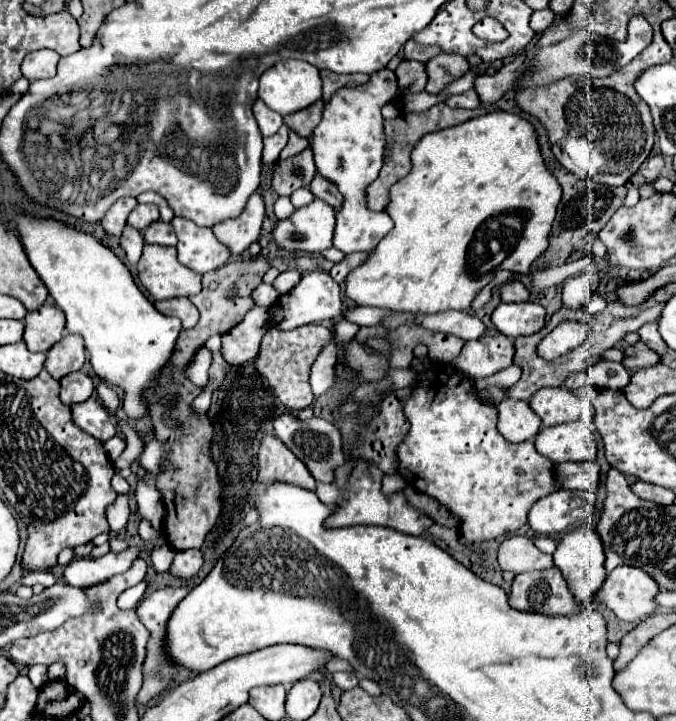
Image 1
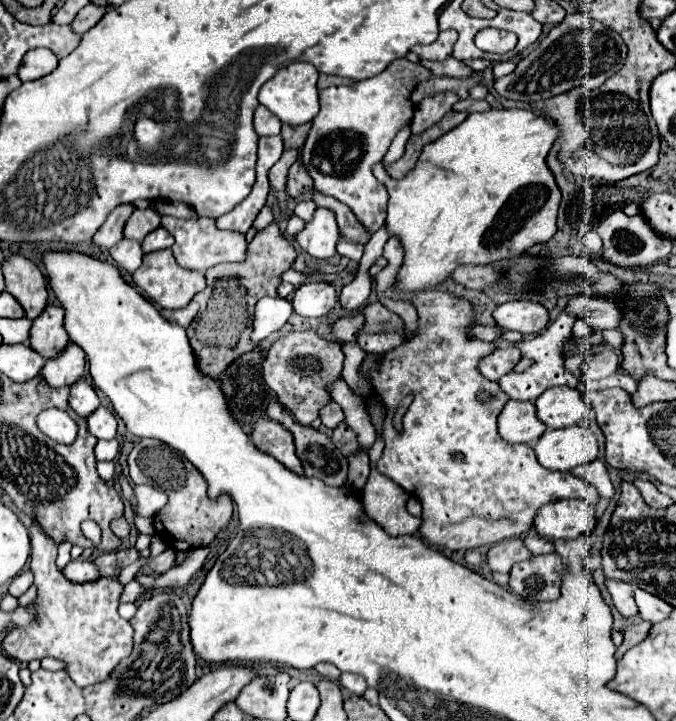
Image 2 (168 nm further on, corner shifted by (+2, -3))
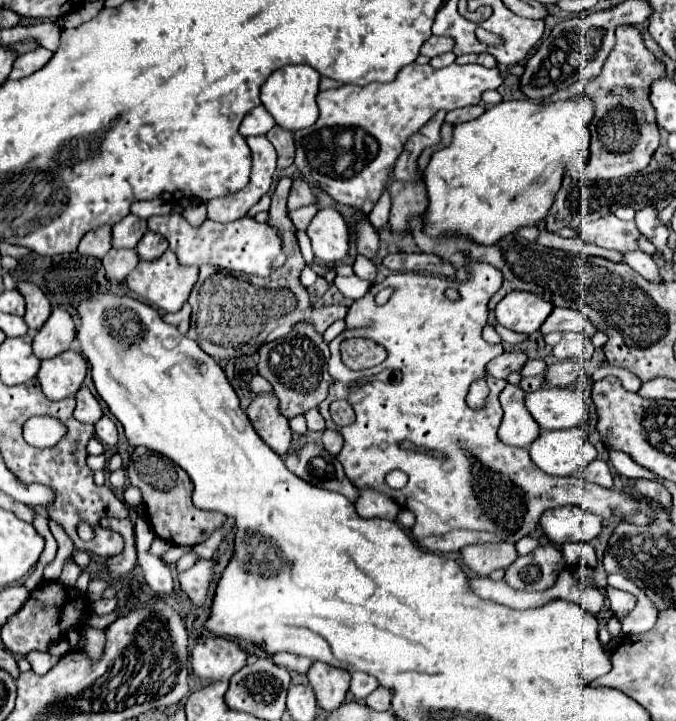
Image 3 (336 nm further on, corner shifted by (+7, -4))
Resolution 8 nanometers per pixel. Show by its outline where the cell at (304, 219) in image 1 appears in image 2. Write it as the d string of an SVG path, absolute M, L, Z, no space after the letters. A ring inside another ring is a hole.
M318 208L312 222L304 226L298 234L298 244L312 254L314 258L326 260L336 254L336 244L340 240L340 230L336 224L336 216L328 208Z

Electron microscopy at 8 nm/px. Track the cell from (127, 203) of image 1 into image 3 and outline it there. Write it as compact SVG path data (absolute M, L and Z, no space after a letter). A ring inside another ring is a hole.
M101 225L89 231L79 243L81 255L89 255L97 259L101 259L109 249L111 249L111 225Z

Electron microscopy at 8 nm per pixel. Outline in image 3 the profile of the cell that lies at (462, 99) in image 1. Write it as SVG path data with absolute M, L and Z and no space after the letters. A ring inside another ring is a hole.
M473 105L473 107L461 107L461 109L453 109L447 113L447 123L465 123L465 121L471 121L471 119L477 119L479 115L483 115L485 109L481 105Z

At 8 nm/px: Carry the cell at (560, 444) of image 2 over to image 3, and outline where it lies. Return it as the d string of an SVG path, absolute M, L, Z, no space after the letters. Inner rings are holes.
M571 427L563 431L543 429L529 445L529 455L547 475L567 477L587 467L597 457L597 451L581 427Z

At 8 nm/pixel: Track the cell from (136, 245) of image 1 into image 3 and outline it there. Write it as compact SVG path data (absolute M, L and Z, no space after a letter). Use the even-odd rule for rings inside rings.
M111 249L103 259L101 259L105 271L109 277L123 281L139 263L139 255L135 249Z

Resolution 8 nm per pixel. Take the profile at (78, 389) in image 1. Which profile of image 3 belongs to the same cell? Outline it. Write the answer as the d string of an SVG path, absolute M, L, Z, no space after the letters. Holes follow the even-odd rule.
M85 385L75 395L75 401L77 401L77 407L73 411L73 417L77 421L81 421L81 423L97 423L99 417L103 415L99 401L91 395L91 391Z

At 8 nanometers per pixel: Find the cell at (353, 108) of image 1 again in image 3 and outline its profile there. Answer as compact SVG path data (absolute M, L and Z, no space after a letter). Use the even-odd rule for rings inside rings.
M405 65L397 77L389 83L369 83L369 85L343 85L337 89L321 91L317 95L319 105L319 121L311 127L295 131L297 157L295 167L303 175L309 185L319 187L329 197L333 197L341 205L351 205L363 213L369 213L377 199L383 193L385 179L393 169L397 155L401 153L409 135L419 131L439 109L451 111L457 107L477 105L481 101L481 93L485 89L497 89L501 85L499 69L487 69L483 65L449 65L443 69L433 69L431 65Z

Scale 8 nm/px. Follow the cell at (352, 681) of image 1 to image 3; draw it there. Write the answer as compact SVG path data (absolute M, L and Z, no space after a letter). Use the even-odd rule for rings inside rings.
M351 673L351 687L349 693L355 699L365 699L369 693L373 693L377 689L377 679L367 675L367 673Z

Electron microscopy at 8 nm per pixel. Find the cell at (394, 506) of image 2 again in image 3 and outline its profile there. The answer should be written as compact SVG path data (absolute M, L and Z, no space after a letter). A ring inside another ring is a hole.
M359 489L355 509L365 519L381 517L395 521L399 513L399 505L391 497L385 497L385 493L377 493L377 489Z

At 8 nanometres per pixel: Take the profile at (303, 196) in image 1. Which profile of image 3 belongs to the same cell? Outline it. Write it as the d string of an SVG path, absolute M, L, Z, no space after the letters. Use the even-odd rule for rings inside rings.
M307 205L307 207L301 207L301 209L295 209L295 211L289 211L289 219L293 221L293 225L301 231L307 229L307 225L311 223L311 219L315 217L317 213L317 207L315 205Z

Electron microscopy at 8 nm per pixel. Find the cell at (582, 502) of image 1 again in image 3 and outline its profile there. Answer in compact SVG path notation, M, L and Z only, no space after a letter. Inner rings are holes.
M557 507L541 515L541 529L551 543L591 541L601 531L601 517L581 507Z

